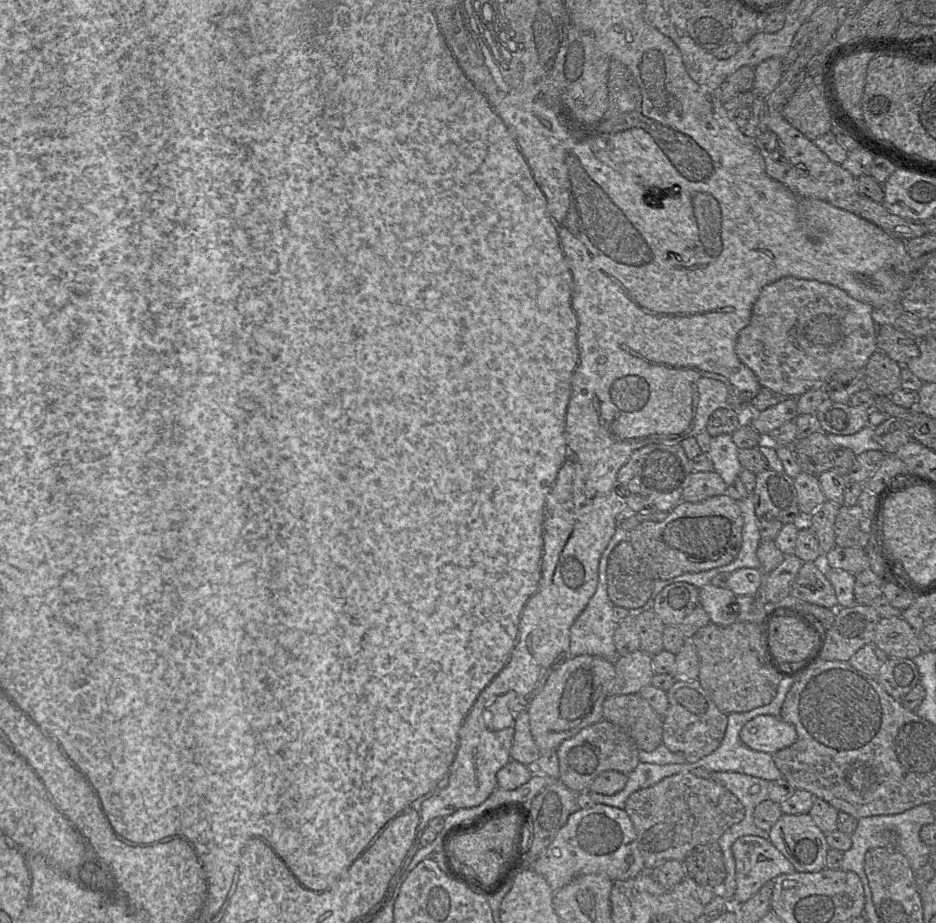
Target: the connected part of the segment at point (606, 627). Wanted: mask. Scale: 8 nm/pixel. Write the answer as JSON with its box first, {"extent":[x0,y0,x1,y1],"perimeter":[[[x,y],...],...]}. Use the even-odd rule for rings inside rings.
{"extent":[570,526,627,661],"perimeter":[[[617,526],[615,534],[612,536],[599,560],[597,589],[585,609],[578,615],[570,627],[570,657],[593,655],[600,656],[609,661],[614,661],[618,657],[613,640],[614,632],[618,624],[613,621],[614,604],[610,600],[607,592],[606,570],[611,552],[623,539],[627,541],[627,531]]]}

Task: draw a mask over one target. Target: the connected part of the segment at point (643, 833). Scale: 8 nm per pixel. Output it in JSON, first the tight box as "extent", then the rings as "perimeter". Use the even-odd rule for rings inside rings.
{"extent":[624,772,745,870],"perimeter":[[[693,772],[668,776],[653,786],[633,792],[626,800],[624,810],[635,829],[646,870],[652,870],[667,860],[683,861],[694,847],[718,841],[727,829],[740,822],[745,815],[740,800],[726,787],[710,778],[698,777]]]}

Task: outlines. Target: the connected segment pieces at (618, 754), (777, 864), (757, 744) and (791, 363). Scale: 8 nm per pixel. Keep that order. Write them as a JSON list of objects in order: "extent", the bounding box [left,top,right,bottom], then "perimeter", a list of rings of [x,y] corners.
[{"extent":[557,719,639,793],"perimeter":[[[602,719],[580,730],[557,747],[559,780],[575,793],[589,791],[592,781],[603,771],[615,770],[626,776],[638,763],[639,749],[632,738],[619,726]]]},{"extent":[731,835,796,907],"perimeter":[[[746,835],[738,838],[732,852],[735,859],[736,892],[731,902],[735,907],[755,895],[765,884],[772,883],[781,874],[792,874],[796,870],[790,861],[770,842],[759,836]]]},{"extent":[740,715,797,754],"perimeter":[[[758,715],[743,726],[740,738],[753,750],[774,754],[792,745],[797,739],[797,732],[780,716]]]},{"extent":[735,276,878,398],"perimeter":[[[791,276],[783,277],[764,286],[752,308],[750,322],[744,327],[737,338],[735,352],[740,361],[756,375],[760,385],[786,397],[797,398],[802,394],[816,389],[824,389],[837,371],[863,369],[872,354],[878,350],[876,344],[877,326],[872,318],[872,306],[852,298],[844,290],[816,280],[800,279]]]}]

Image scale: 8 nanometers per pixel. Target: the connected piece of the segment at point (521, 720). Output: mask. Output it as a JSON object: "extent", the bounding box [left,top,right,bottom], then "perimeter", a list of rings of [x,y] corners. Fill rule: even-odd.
{"extent":[510,710,541,765],"perimeter":[[[523,710],[515,718],[514,737],[510,750],[511,760],[529,765],[535,763],[540,755],[541,751],[531,735],[528,710]]]}

